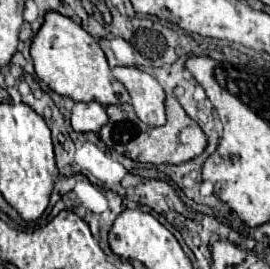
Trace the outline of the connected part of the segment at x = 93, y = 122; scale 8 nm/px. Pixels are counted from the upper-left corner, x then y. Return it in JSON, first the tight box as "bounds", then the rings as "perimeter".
{"bounds":[71,102,107,132],"perimeter":[[[75,102],[71,110],[71,126],[75,132],[99,132],[107,122],[105,108],[97,102]]]}

